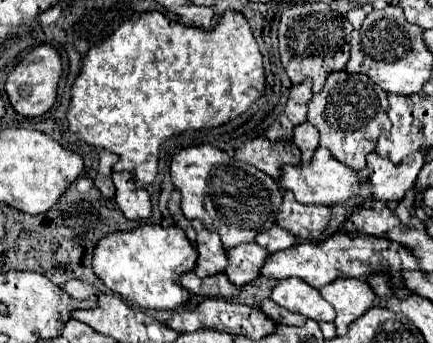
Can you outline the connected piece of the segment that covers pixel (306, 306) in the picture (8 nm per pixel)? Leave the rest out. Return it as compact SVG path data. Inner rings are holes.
M295 277L279 281L273 287L271 299L277 305L289 309L291 313L301 313L307 319L315 321L335 319L335 309L321 297L321 293L311 285L305 285L305 281L297 281Z

